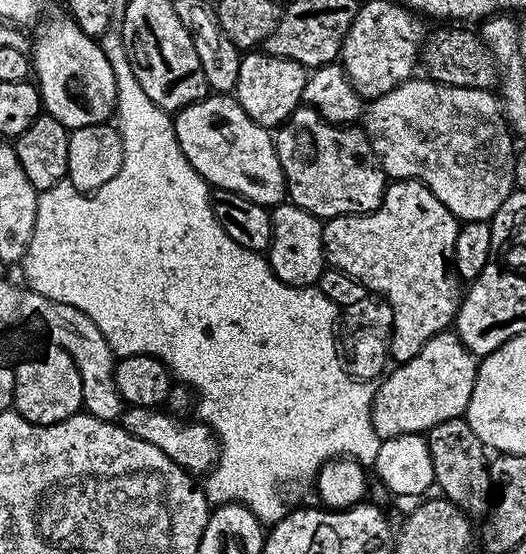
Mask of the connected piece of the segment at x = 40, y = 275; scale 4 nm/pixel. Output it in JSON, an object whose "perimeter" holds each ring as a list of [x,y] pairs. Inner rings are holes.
{"perimeter":[[[116,30],[105,32],[102,47],[114,70],[116,83],[114,120],[123,137],[124,161],[117,176],[91,195],[80,192],[69,182],[55,184],[54,187],[45,188],[39,193],[37,221],[34,222],[33,237],[30,238],[22,261],[24,276],[28,279],[25,280],[27,287],[33,292],[42,294],[47,300],[66,302],[82,310],[82,314],[86,314],[86,318],[90,318],[90,322],[94,322],[94,326],[102,330],[106,342],[117,357],[153,356],[169,368],[179,383],[187,384],[198,397],[199,419],[211,428],[216,436],[216,443],[220,446],[220,455],[216,457],[215,466],[202,480],[209,505],[245,504],[259,518],[261,524],[271,526],[279,522],[290,510],[289,505],[284,505],[284,500],[280,497],[280,487],[283,484],[288,484],[291,480],[304,480],[307,476],[315,477],[325,463],[339,457],[351,457],[363,466],[374,464],[381,439],[372,425],[373,385],[361,379],[353,379],[338,359],[336,304],[323,296],[319,287],[295,288],[282,282],[272,273],[271,266],[261,253],[238,246],[238,242],[234,242],[234,238],[230,238],[230,234],[222,230],[218,218],[214,218],[212,192],[208,181],[200,177],[198,170],[194,170],[194,166],[180,149],[173,117],[163,112],[154,102],[150,102],[150,97],[146,94],[146,90],[142,90],[138,78],[134,78],[134,66],[128,57],[123,35]]]}

